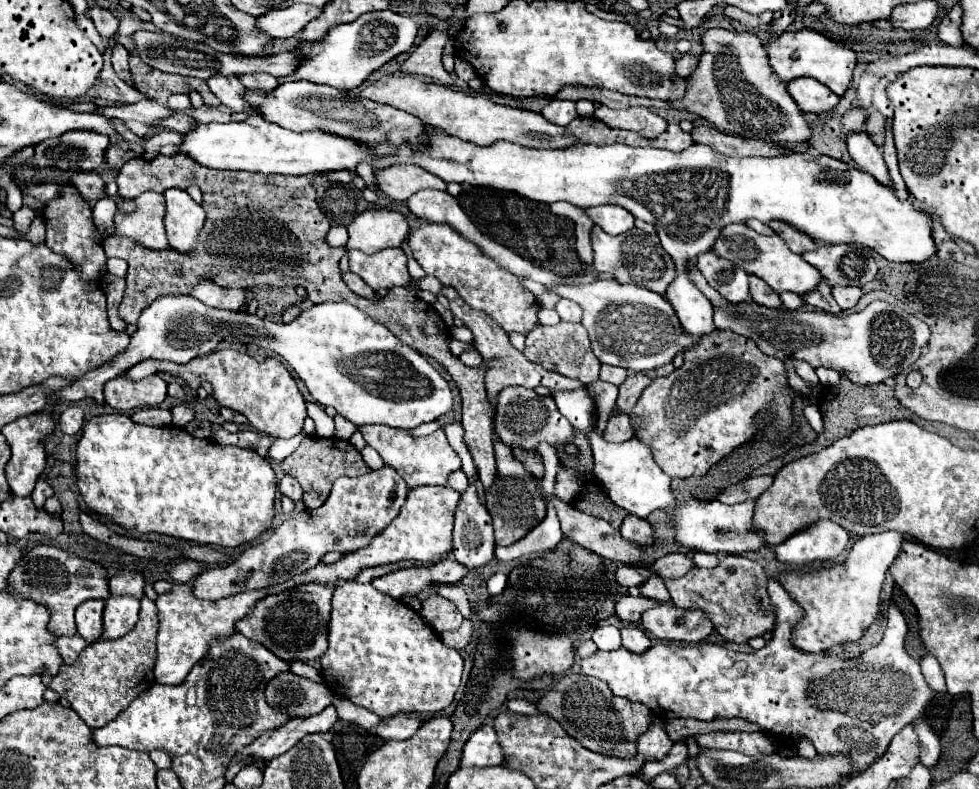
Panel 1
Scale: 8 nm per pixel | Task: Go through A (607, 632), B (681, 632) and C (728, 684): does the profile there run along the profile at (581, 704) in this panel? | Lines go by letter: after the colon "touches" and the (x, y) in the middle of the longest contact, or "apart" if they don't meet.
A: apart
B: apart
C: touches (616, 694)

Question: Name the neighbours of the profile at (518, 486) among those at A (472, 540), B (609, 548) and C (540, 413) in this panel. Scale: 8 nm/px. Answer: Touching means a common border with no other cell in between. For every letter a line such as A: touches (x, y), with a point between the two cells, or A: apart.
A: touches (492, 524)
B: touches (539, 491)
C: touches (502, 442)

